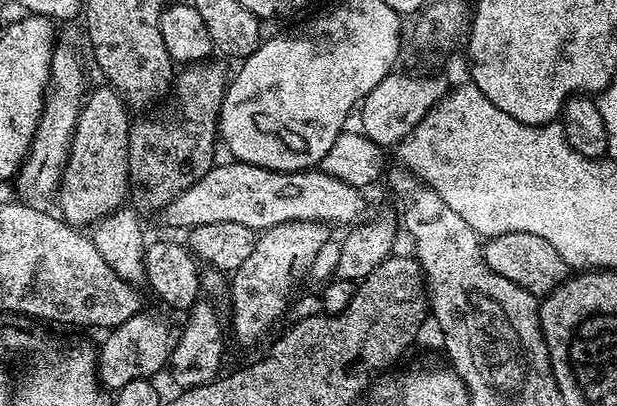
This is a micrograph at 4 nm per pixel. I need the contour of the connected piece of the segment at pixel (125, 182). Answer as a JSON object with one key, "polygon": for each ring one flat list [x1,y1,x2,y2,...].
{"polygon":[[102,85,98,91,90,90,82,102,73,134,73,144,69,150,69,163,65,166,59,192,62,211,60,214,65,222,74,225,82,225,81,223,96,225,126,202,131,191,129,114,130,108,120,93,108,85]]}

